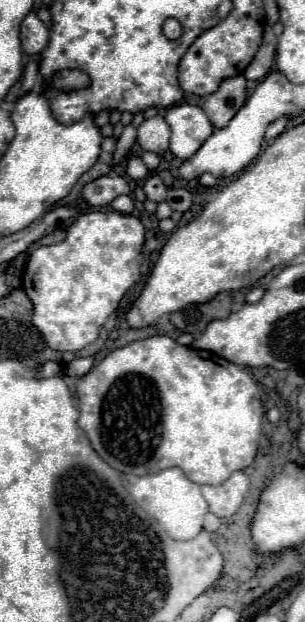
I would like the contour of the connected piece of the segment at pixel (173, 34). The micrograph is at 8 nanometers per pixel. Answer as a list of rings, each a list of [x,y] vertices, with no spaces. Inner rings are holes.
[[[169,18],[163,24],[163,33],[170,40],[178,39],[182,35],[182,26],[176,19]]]

